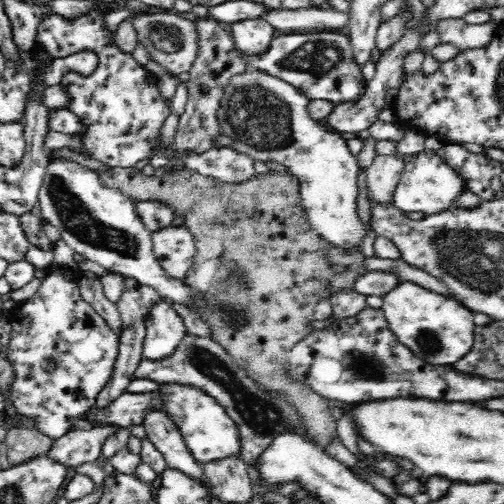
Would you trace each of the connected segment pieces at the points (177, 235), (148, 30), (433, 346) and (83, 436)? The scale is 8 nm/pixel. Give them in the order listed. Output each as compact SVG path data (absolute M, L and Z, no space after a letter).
M170 225L151 232L160 268L170 278L183 279L195 262L195 240L186 225Z
M142 14L138 18L134 18L134 26L137 30L137 39L142 40L142 44L148 48L150 58L159 62L172 75L179 75L182 72L190 72L194 60L198 57L199 33L198 27L191 19L191 16L148 16Z
M401 282L382 297L381 309L389 329L416 356L433 365L447 365L460 360L472 348L476 326L473 321L474 312L450 296L438 294L412 282Z
M107 425L94 430L74 430L60 438L53 439L51 449L48 450L48 459L64 466L82 465L100 458L104 439L115 431L117 425Z

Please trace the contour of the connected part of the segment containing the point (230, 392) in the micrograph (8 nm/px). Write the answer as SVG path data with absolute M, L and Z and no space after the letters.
M188 331L182 337L176 352L166 360L150 361L142 359L134 378L156 379L159 383L187 383L199 387L206 394L216 399L220 406L236 421L240 433L240 459L252 473L257 467L257 461L262 452L282 434L293 432L306 442L315 444L310 435L304 417L290 400L278 399L277 392L264 388L262 384L252 380L210 337L202 337Z

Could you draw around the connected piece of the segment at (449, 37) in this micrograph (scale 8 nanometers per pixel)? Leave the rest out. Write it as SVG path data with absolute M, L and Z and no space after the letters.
M447 19L441 21L431 32L439 31L442 34L442 43L453 43L461 52L470 48L488 46L494 38L498 24L490 20L486 24L466 24L462 19Z

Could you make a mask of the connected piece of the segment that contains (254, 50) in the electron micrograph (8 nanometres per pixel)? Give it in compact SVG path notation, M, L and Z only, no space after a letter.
M265 18L238 22L229 29L237 50L244 56L264 55L278 34Z

